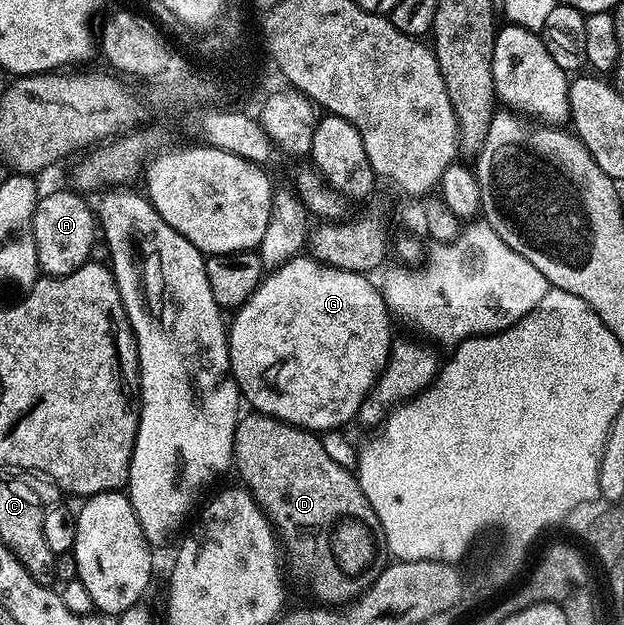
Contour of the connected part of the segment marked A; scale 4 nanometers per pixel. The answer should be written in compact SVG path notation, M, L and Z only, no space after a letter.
M78 191L51 192L40 195L35 213L33 214L33 234L37 246L37 258L40 269L48 276L68 276L73 274L82 264L91 260L91 251L97 241L97 216L93 208L86 204L84 197Z

